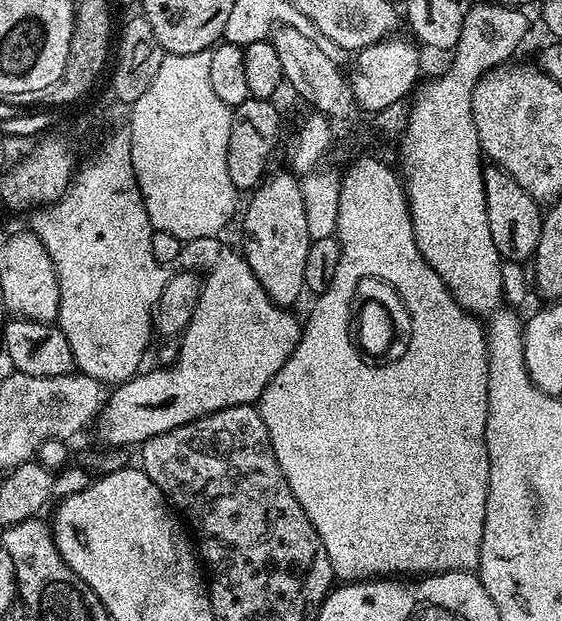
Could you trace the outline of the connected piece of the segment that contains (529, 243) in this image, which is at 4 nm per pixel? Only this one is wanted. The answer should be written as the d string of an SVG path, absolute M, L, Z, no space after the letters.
M493 164L482 171L484 176L484 196L488 208L488 232L492 232L492 240L496 244L496 252L507 262L529 263L536 252L536 244L540 244L540 228L543 211L540 204L508 172Z

